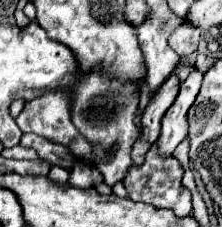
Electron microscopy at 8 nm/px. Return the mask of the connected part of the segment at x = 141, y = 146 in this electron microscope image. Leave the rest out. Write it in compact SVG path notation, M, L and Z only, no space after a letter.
M171 74L163 82L161 90L157 90L157 94L151 96L151 100L149 100L145 112L143 112L143 120L141 120L143 122L143 132L141 132L139 140L135 142L135 146L133 146L133 154L131 154L133 164L141 164L149 146L153 142L157 142L157 138L161 134L161 118L167 112L167 108L173 104L177 92L179 92L179 78L175 74Z

